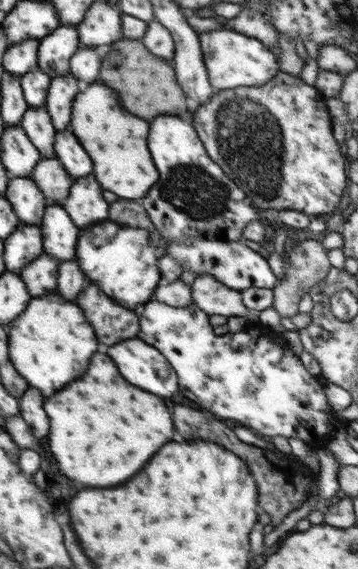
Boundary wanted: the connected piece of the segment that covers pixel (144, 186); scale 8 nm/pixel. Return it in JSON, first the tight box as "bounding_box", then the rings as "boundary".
{"bounding_box":[70,83,160,201],"boundary":[[[100,83],[83,86],[74,103],[70,129],[84,143],[86,152],[92,155],[96,163],[94,175],[108,191],[124,199],[141,201],[160,179],[160,173],[148,149],[150,123],[128,113],[114,89]]]}

